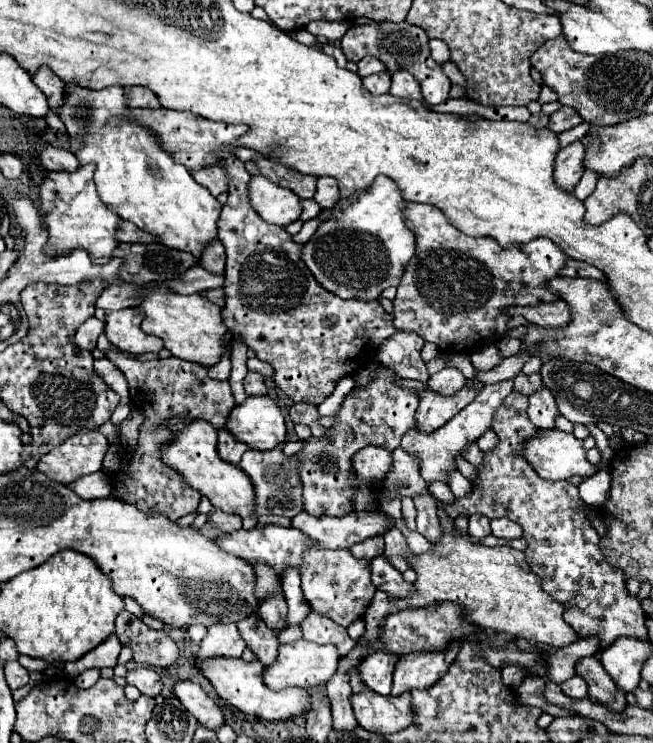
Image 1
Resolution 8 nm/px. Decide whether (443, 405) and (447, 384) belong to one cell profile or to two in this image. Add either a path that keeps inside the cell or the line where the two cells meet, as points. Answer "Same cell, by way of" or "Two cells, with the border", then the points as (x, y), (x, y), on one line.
Two cells, with the border (429, 389), (442, 394), (442, 396), (453, 396), (467, 385)

